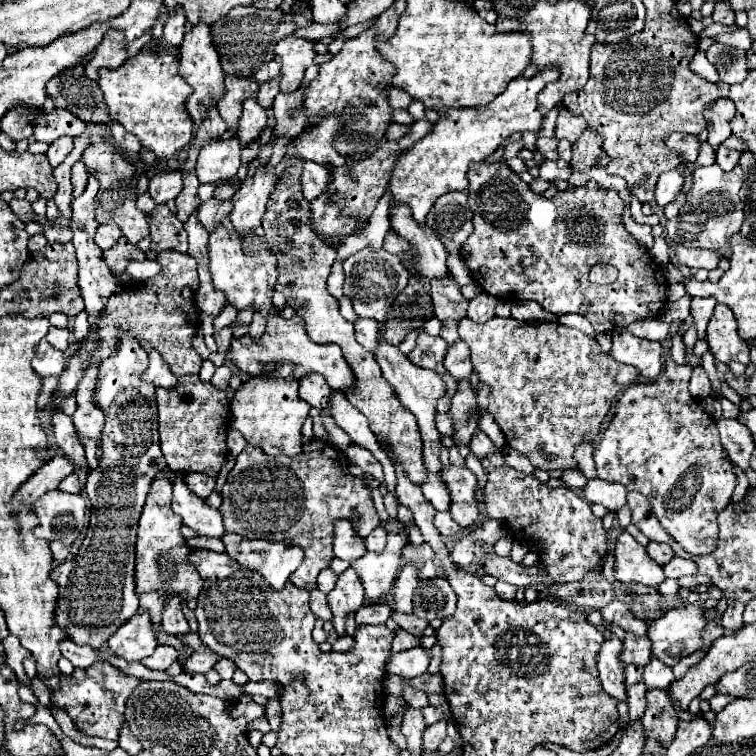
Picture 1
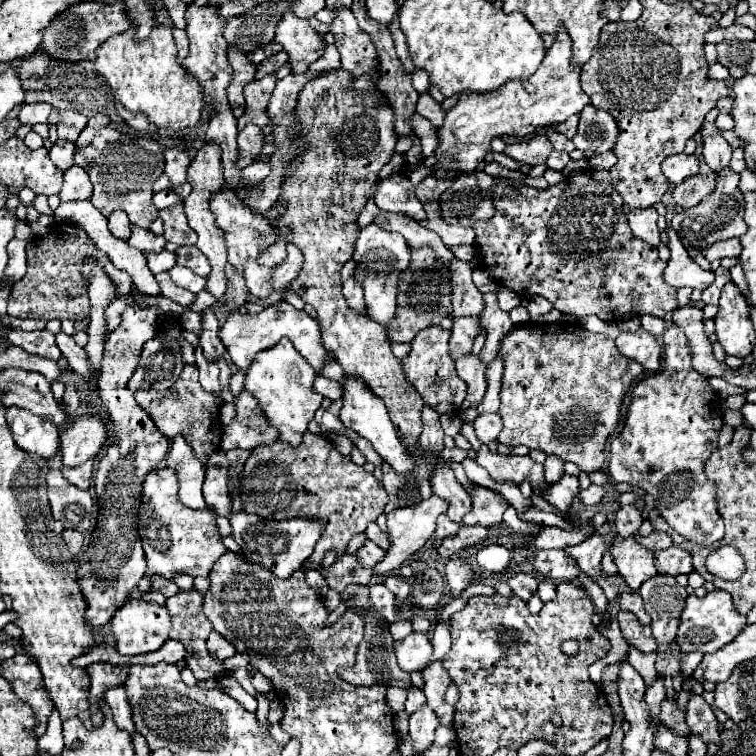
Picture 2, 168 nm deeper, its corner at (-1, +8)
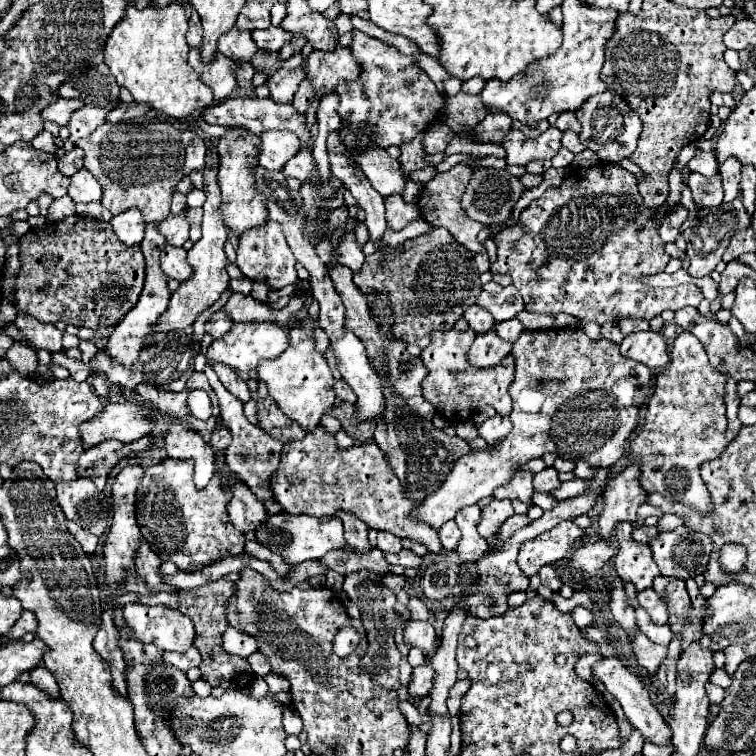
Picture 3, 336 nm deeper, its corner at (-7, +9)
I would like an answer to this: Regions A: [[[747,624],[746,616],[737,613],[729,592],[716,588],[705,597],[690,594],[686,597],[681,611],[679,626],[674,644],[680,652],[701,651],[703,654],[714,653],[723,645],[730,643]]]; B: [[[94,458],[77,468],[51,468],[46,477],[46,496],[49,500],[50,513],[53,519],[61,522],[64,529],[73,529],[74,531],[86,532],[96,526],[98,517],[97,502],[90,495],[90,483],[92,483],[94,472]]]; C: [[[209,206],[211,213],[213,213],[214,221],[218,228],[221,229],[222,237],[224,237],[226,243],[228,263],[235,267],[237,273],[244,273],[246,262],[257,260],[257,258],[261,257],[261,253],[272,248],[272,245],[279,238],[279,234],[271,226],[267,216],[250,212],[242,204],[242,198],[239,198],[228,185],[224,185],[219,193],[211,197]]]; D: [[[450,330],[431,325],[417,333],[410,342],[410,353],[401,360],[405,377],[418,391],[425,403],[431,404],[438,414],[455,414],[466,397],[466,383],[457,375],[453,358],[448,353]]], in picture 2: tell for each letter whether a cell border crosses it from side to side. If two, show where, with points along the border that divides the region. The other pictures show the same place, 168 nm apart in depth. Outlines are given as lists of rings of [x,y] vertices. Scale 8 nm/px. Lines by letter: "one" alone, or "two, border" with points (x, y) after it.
A: one
B: two, border (62, 470), (61, 473), (70, 482), (79, 488), (87, 490)
C: one
D: one

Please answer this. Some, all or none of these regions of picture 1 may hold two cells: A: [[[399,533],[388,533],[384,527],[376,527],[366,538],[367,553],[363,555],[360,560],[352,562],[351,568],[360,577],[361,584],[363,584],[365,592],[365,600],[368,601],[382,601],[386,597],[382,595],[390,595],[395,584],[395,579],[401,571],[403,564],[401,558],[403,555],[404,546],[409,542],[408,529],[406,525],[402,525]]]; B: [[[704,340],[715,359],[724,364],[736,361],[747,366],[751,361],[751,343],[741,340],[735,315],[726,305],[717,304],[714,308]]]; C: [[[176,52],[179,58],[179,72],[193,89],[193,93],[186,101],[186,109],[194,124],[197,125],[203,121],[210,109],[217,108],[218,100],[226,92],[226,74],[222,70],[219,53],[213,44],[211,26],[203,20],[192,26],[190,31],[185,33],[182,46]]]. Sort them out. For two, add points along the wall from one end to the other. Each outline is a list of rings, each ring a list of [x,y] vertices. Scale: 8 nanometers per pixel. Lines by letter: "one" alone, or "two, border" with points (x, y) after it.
A: two, border (388, 533), (384, 548), (381, 551), (367, 551)
B: one
C: one

